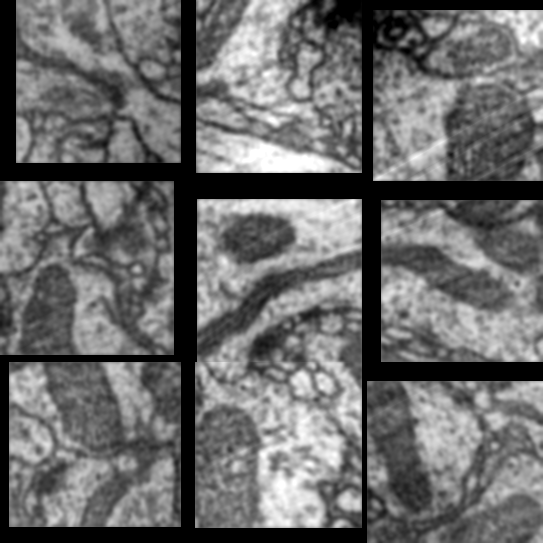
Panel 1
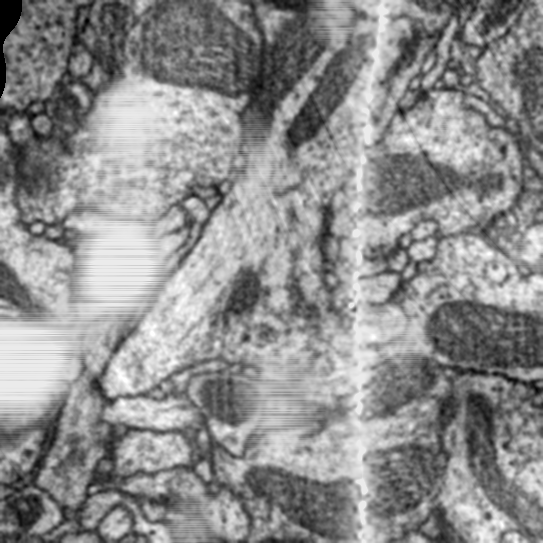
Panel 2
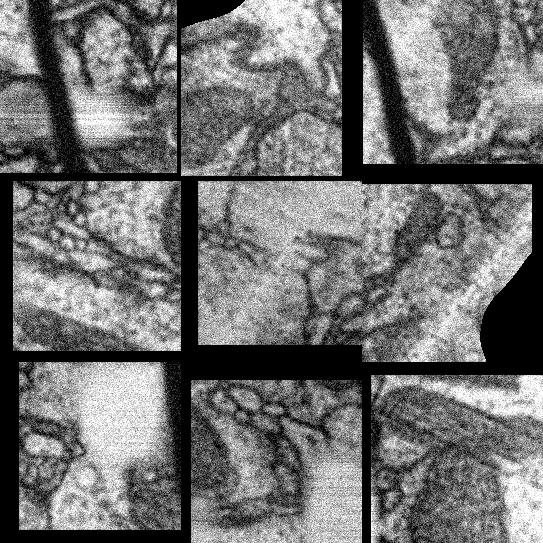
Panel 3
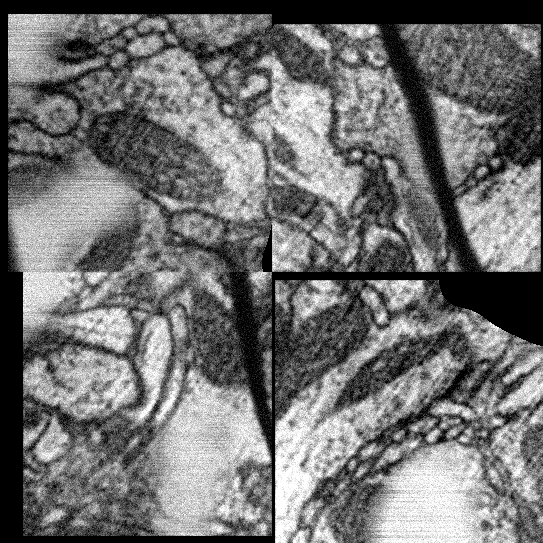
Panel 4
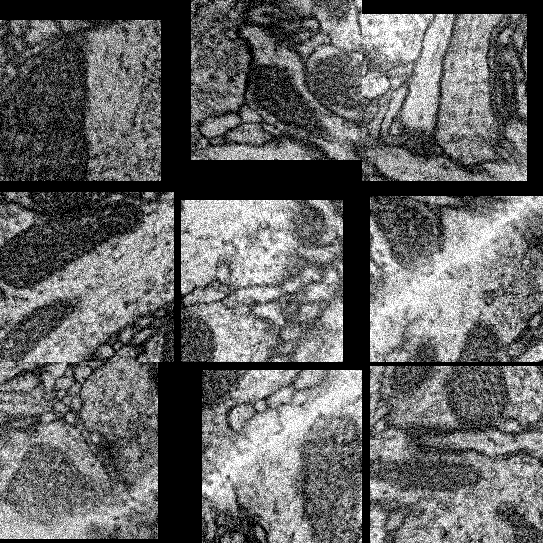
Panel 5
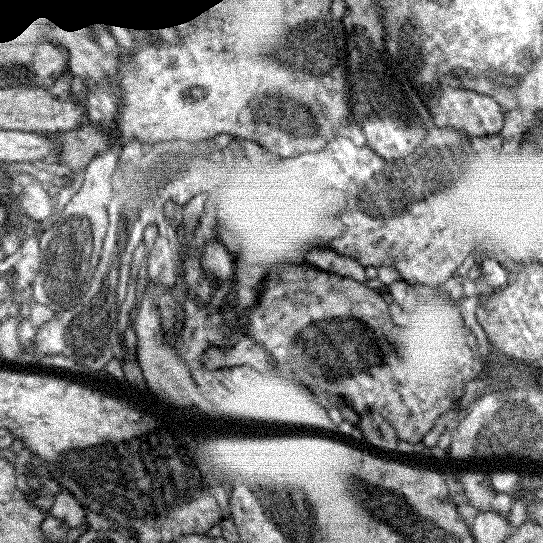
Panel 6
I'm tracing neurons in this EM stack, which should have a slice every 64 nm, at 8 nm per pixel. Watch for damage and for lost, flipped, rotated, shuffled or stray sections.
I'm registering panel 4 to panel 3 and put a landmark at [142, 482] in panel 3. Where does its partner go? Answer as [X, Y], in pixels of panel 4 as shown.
[163, 141]

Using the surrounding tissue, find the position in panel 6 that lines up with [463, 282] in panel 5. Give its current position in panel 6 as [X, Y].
[211, 80]

